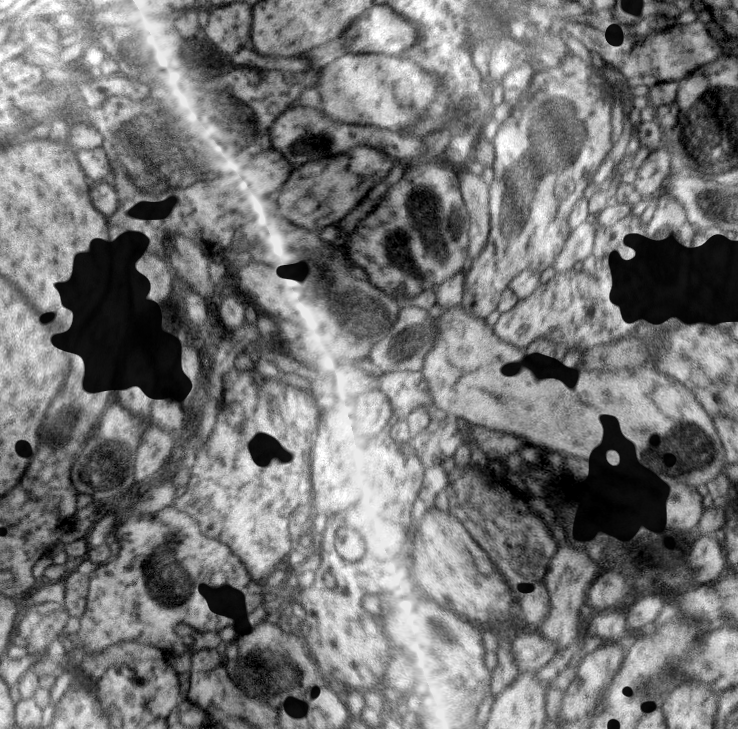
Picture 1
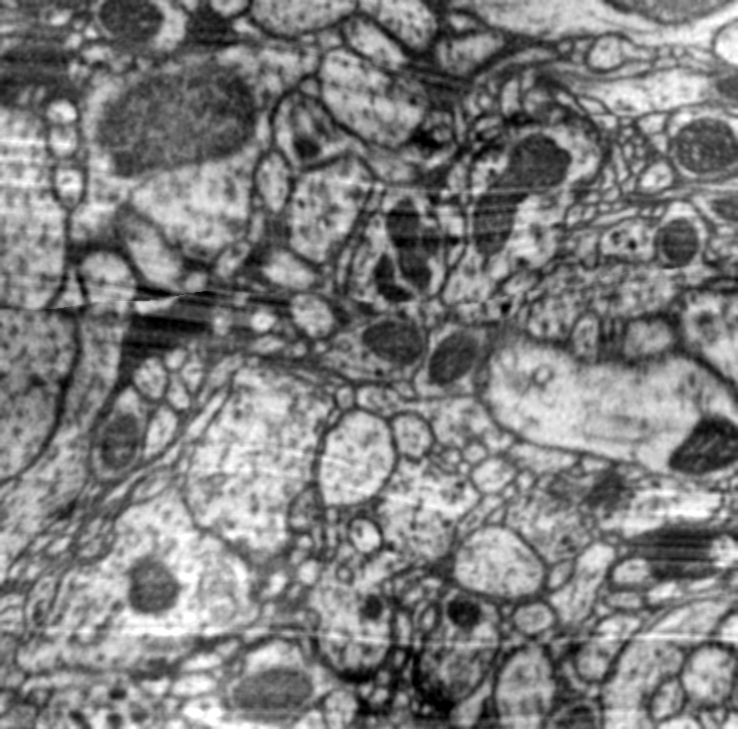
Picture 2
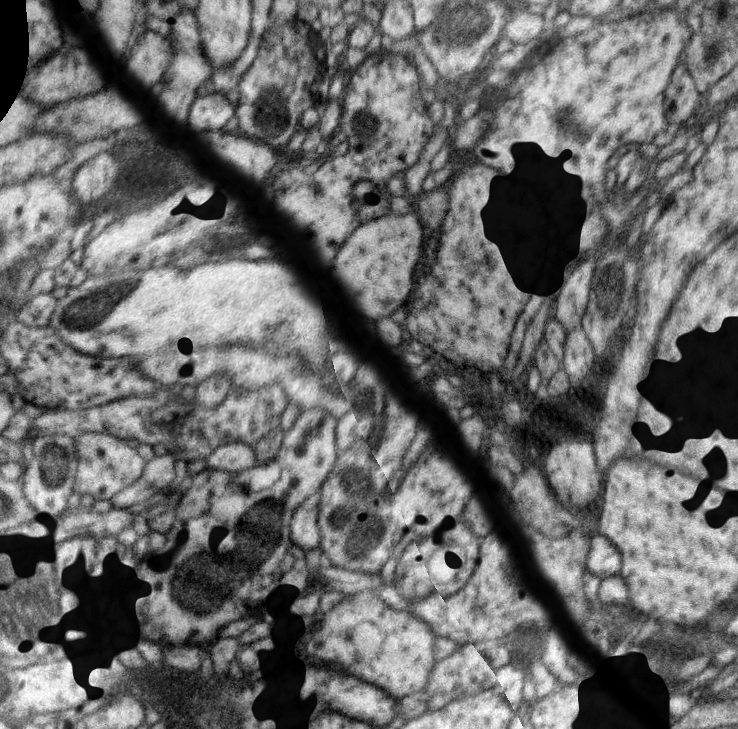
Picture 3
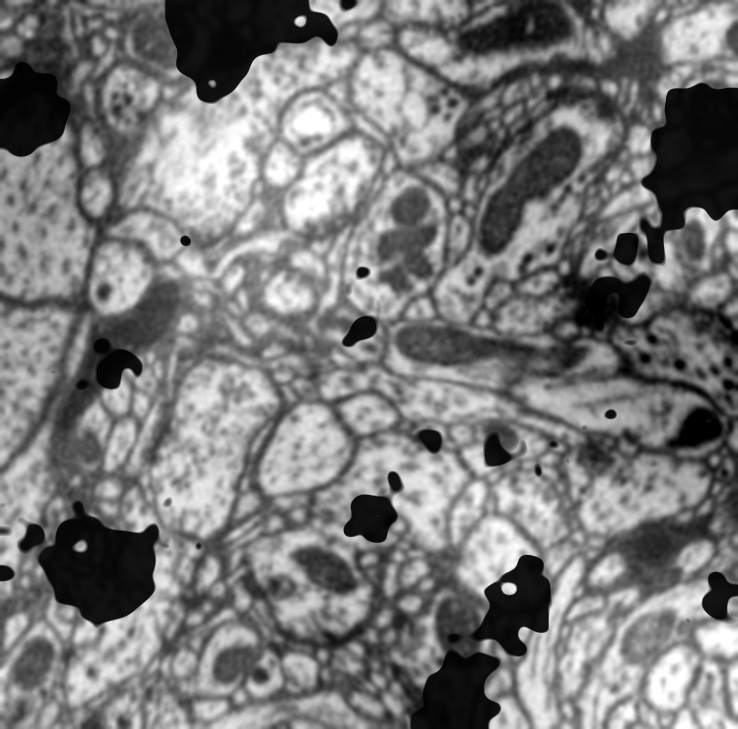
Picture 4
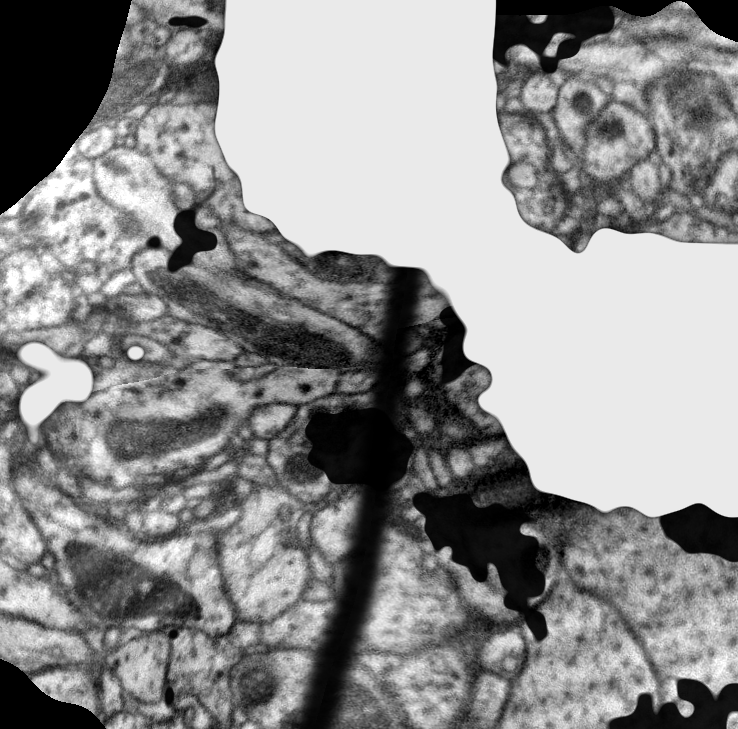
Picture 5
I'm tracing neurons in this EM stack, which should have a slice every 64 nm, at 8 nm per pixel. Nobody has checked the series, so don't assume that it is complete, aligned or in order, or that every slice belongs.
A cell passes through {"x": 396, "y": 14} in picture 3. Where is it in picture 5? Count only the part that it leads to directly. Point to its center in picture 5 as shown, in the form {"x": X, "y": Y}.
{"x": 538, "y": 93}

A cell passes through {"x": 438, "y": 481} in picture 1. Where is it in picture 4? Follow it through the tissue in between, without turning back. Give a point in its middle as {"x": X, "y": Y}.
{"x": 470, "y": 508}

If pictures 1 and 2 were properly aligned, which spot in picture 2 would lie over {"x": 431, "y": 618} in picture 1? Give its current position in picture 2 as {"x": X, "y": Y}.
{"x": 451, "y": 599}

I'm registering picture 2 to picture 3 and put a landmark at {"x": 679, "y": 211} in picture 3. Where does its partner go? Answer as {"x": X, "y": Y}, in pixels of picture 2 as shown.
{"x": 51, "y": 507}

